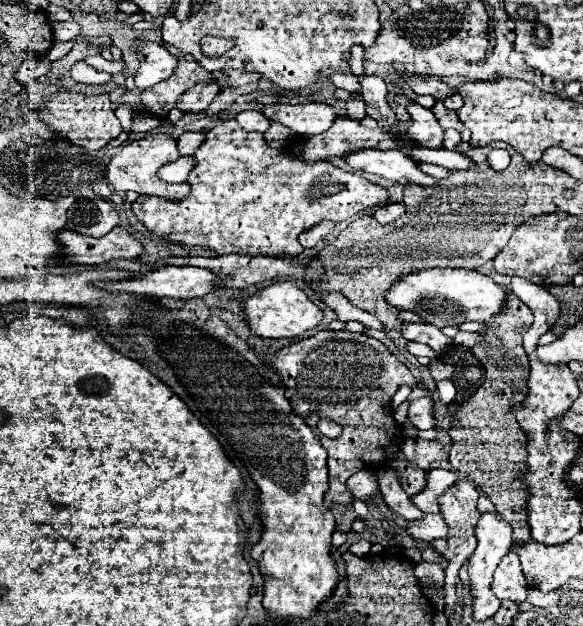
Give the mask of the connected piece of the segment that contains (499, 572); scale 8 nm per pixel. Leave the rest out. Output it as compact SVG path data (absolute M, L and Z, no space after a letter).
M511 551L497 565L495 575L493 575L493 583L491 583L491 591L499 599L509 599L509 601L521 603L521 601L525 601L527 589L529 587L527 587L525 575L521 571L519 557Z

